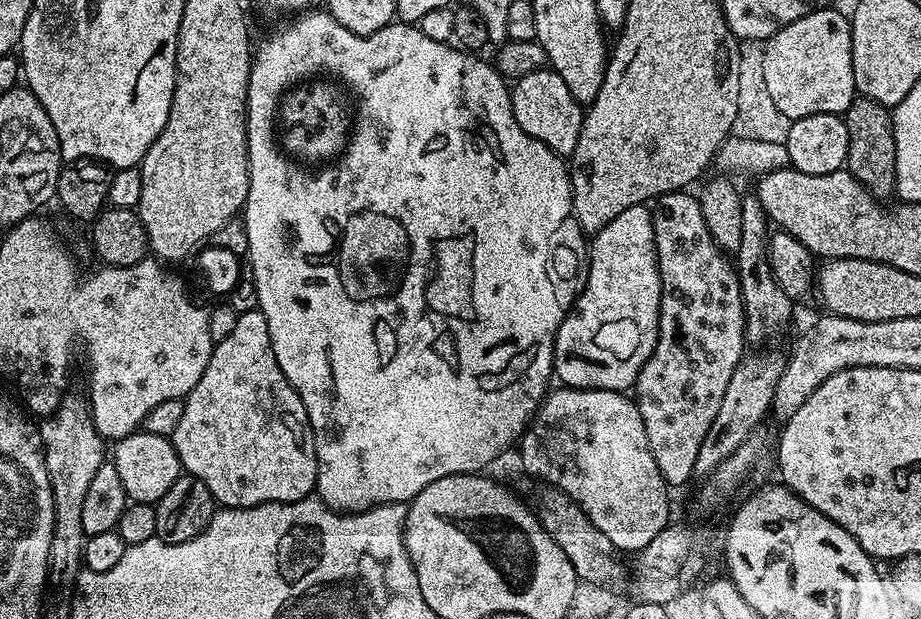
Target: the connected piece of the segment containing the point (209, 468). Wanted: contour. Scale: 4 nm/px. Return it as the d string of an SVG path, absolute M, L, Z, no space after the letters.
M260 311L240 314L234 330L231 330L222 341L214 344L210 362L206 362L206 370L202 378L198 378L198 386L194 386L194 390L190 390L190 394L184 397L183 401L182 418L178 418L178 426L174 426L170 439L180 459L181 469L187 475L198 478L204 483L217 505L226 508L253 508L259 504L289 504L301 500L303 496L313 495L316 487L316 440L312 437L312 428L308 424L306 406L302 406L302 398L298 398L294 386L290 386L290 382L278 366L278 358L274 358L274 346L270 342L270 326L266 326L266 318Z

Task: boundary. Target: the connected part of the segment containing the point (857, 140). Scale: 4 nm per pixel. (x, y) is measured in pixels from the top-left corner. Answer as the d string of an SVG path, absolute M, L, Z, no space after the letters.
M857 98L842 114L846 134L848 135L847 171L867 188L873 196L885 198L896 191L896 143L894 142L894 126L892 112L883 104Z

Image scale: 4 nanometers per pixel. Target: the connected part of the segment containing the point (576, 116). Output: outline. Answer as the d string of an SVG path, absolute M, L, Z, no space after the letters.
M541 70L515 81L510 91L518 126L522 126L526 134L538 138L538 142L550 146L550 150L554 150L559 156L571 157L574 146L578 146L578 134L582 130L585 109L576 103L574 94L566 90L566 82L562 82L562 78L558 78L554 71Z

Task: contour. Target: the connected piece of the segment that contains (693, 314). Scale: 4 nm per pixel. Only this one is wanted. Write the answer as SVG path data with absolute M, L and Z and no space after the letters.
M681 190L661 196L654 208L652 221L654 222L656 261L660 271L660 329L658 330L658 342L654 354L650 354L650 358L642 366L634 385L634 393L636 392L634 401L637 410L641 412L646 438L649 439L650 453L653 454L654 460L658 464L658 470L661 471L662 478L668 486L684 484L687 480L693 479L692 471L694 470L694 462L698 462L698 450L702 450L702 438L706 438L706 430L710 430L710 422L714 422L714 414L718 414L718 406L722 406L722 394L726 394L726 386L730 383L730 374L734 374L738 362L746 352L744 307L742 306L742 294L740 293L740 283L736 277L736 269L733 261L721 252L719 246L710 238L710 230L702 218L699 199L693 193L691 196L690 193L691 191Z

